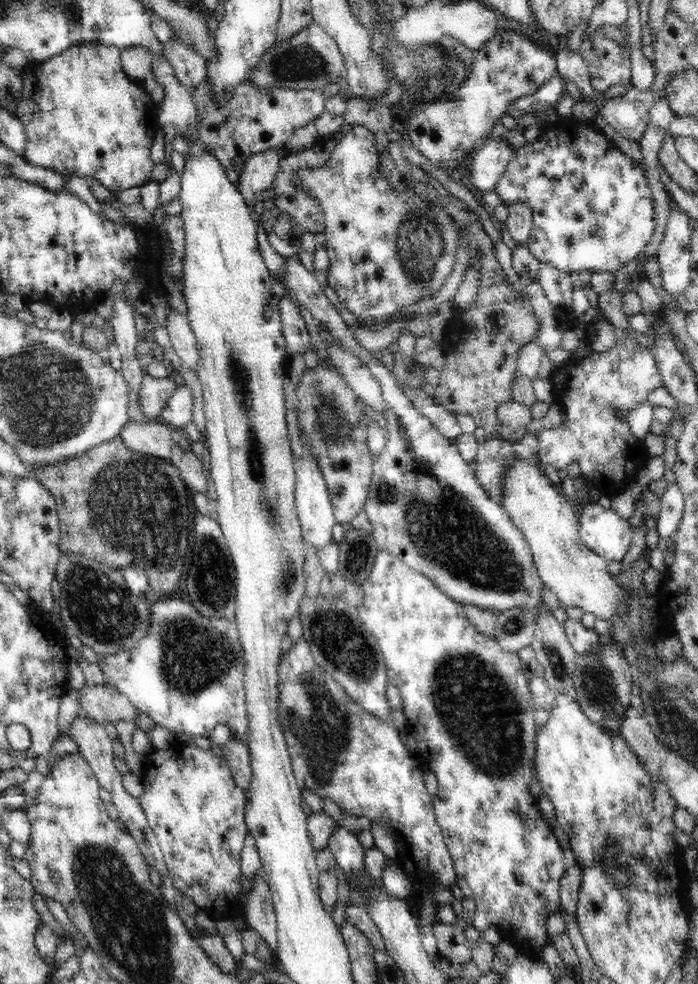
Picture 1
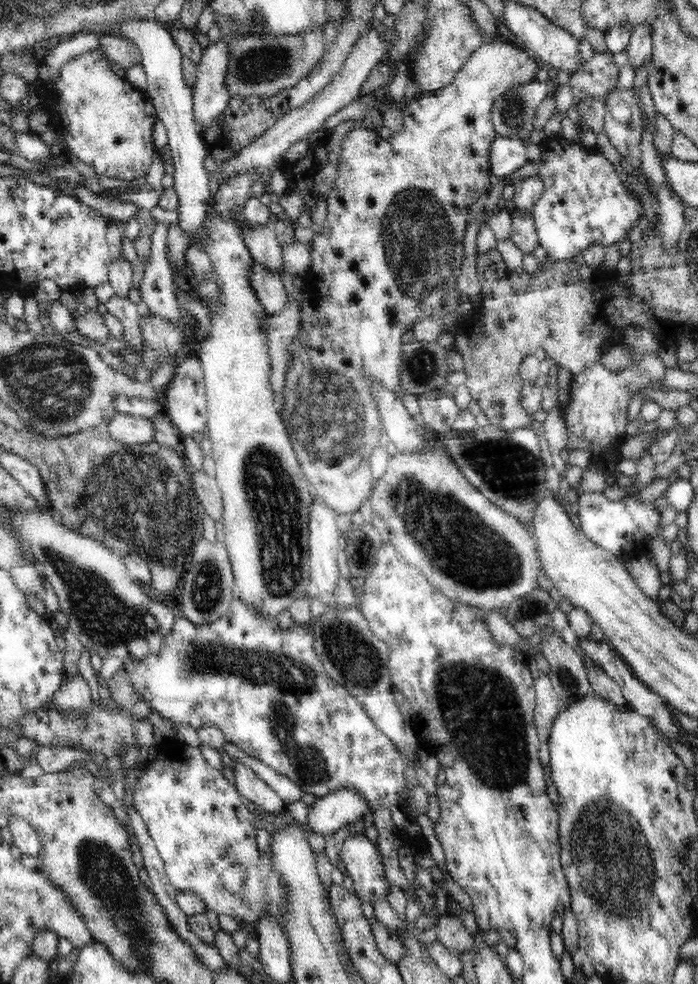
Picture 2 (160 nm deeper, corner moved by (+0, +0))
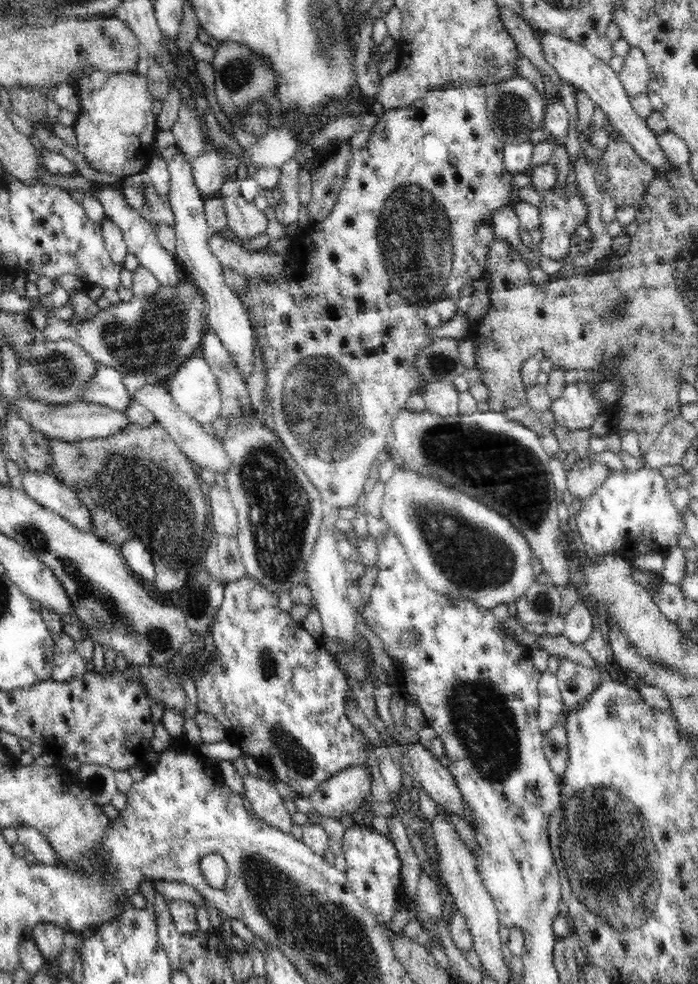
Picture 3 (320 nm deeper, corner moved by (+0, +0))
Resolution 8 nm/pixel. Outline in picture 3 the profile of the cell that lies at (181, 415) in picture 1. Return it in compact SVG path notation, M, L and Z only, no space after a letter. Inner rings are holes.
M203 356L188 357L181 362L178 370L164 380L164 383L173 402L179 407L179 410L192 418L192 421L198 422L202 427L205 424L215 424L221 412L222 400L215 374Z

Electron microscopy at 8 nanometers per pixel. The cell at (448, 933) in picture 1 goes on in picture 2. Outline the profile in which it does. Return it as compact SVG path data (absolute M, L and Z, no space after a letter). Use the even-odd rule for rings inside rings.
M448 914L442 916L435 926L437 941L458 956L472 950L474 944L473 936L462 922L462 918Z

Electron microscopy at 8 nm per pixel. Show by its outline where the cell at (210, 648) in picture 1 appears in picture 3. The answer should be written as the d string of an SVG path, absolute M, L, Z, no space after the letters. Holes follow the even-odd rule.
M246 575L244 578L236 582L228 583L225 586L224 602L217 610L216 618L214 619L214 630L212 634L216 634L216 648L218 648L218 660L210 662L204 674L196 674L194 672L194 680L196 688L198 688L198 711L210 714L214 719L218 720L226 730L240 730L240 740L237 744L244 750L246 756L253 756L258 763L270 766L270 772L276 772L279 780L284 780L286 784L290 784L300 797L309 797L316 789L319 788L327 778L338 774L341 770L348 767L366 765L366 754L364 754L364 746L368 746L366 737L363 735L362 727L356 726L350 722L347 717L346 700L348 697L353 697L343 671L336 666L336 661L332 655L326 651L328 646L324 640L316 639L304 629L301 623L297 623L290 617L290 613L282 611L278 607L278 596L276 593L262 587L262 584L257 584L252 580L252 577Z

